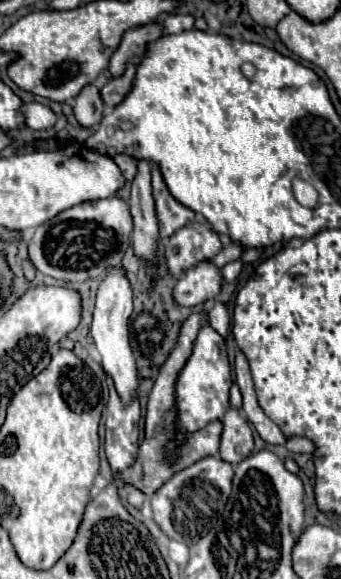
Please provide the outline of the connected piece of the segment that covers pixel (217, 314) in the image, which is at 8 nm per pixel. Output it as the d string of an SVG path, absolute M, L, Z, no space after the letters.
M223 302L215 303L214 309L208 313L209 323L226 340L230 332L231 316L227 305Z

